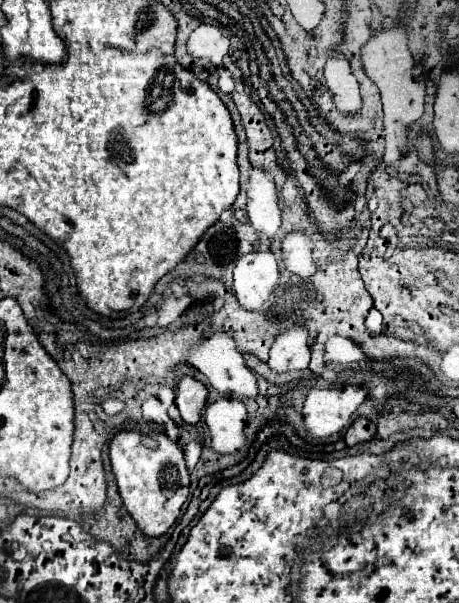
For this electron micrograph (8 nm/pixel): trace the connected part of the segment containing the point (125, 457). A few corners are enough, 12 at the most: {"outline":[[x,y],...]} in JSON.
{"outline":[[123,430],[109,458],[147,536],[181,516],[189,474],[167,434]]}

